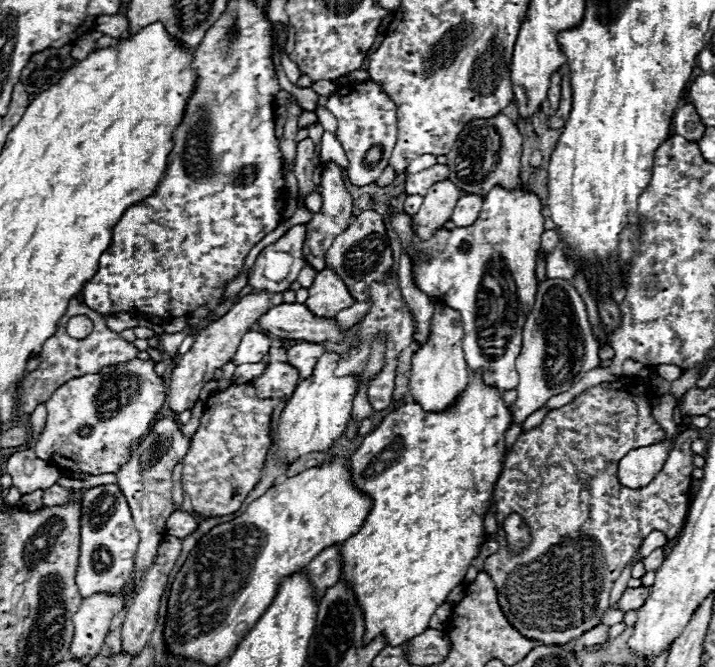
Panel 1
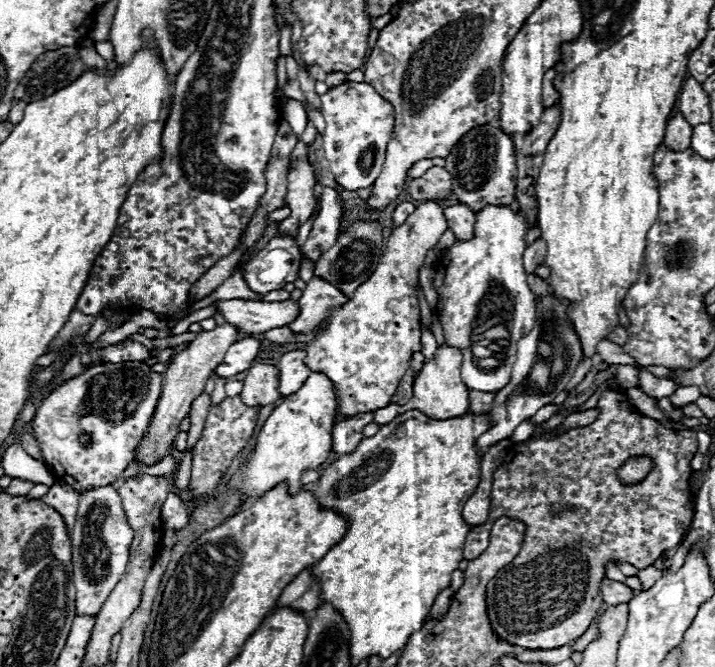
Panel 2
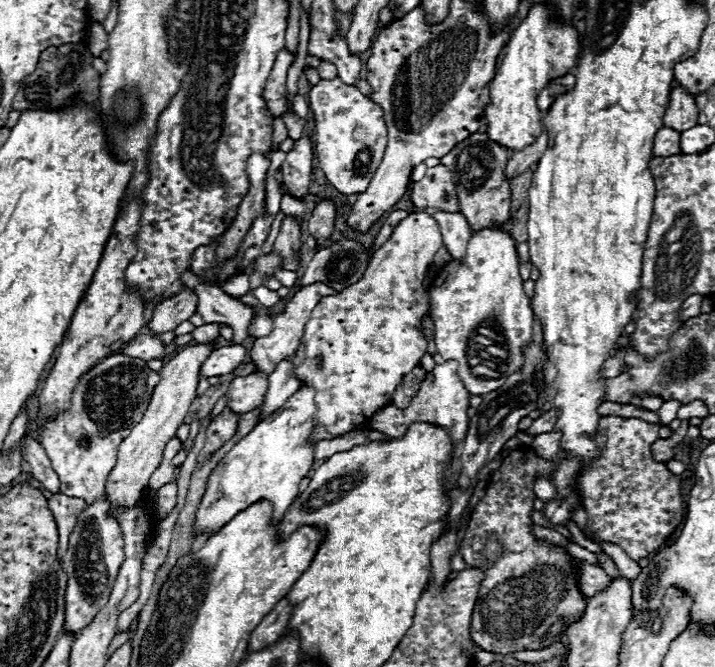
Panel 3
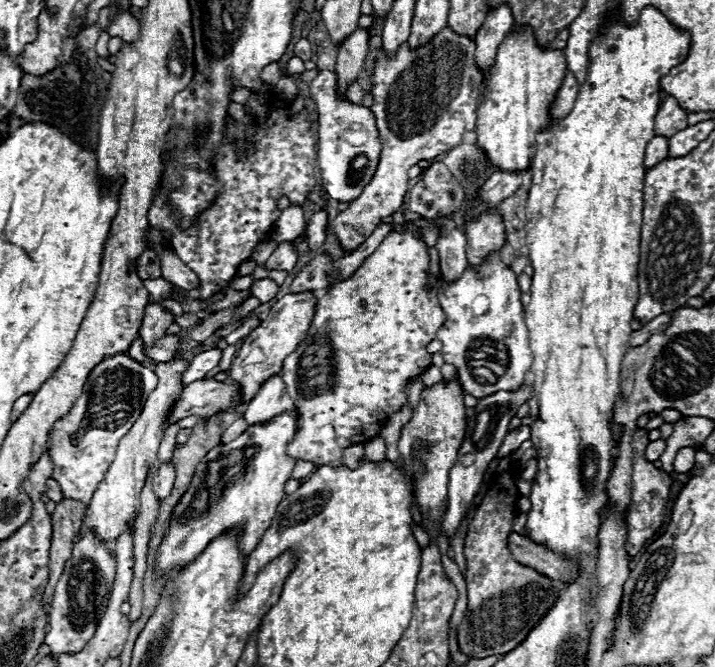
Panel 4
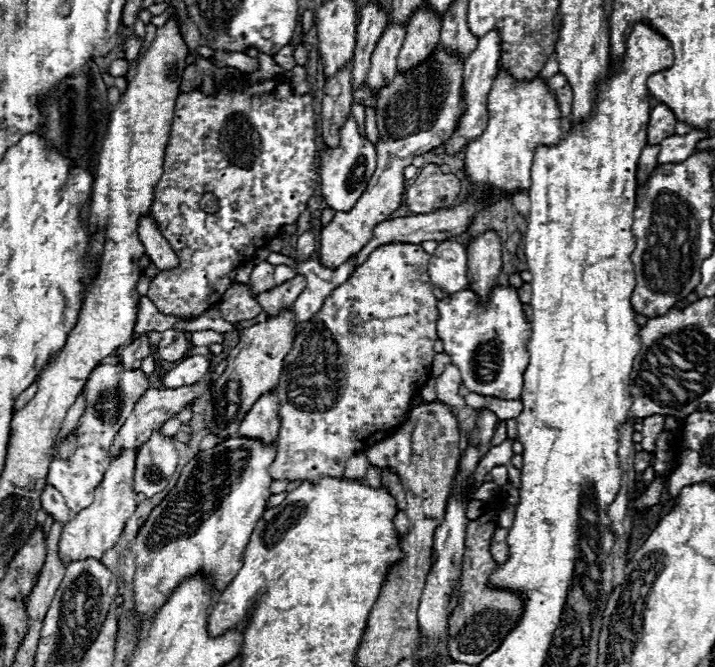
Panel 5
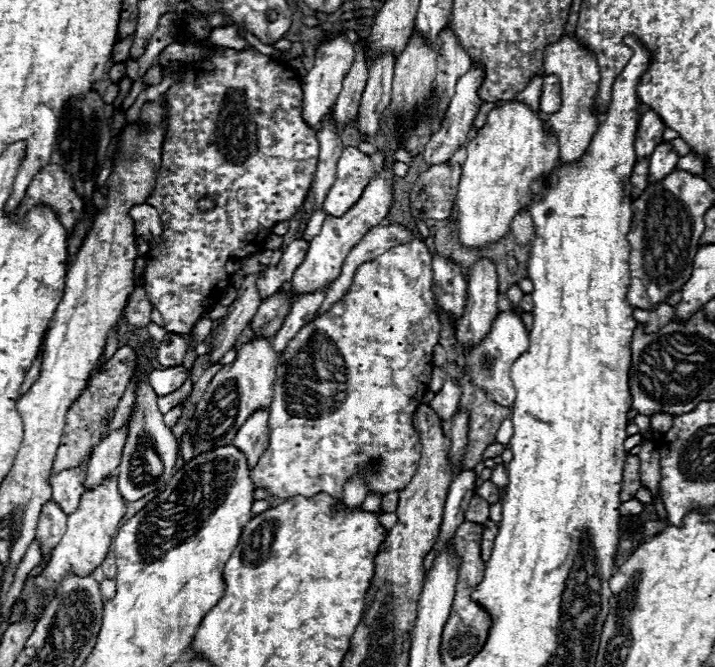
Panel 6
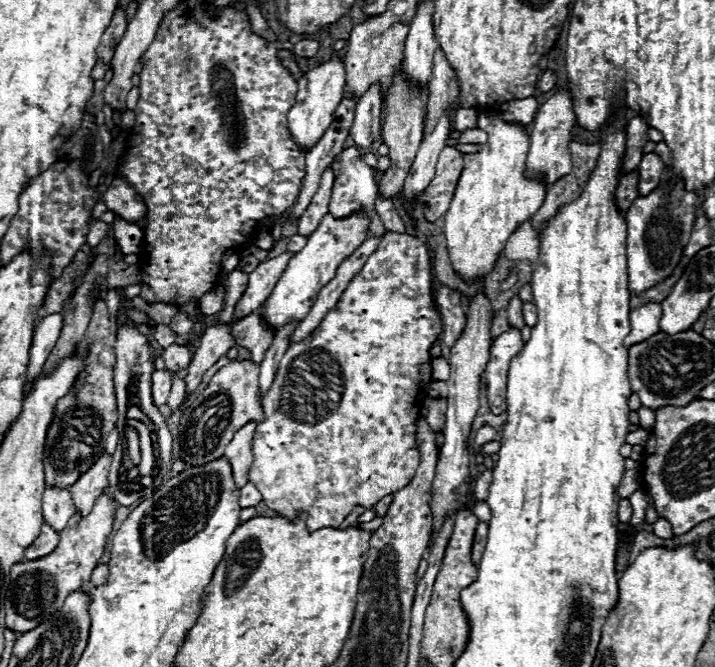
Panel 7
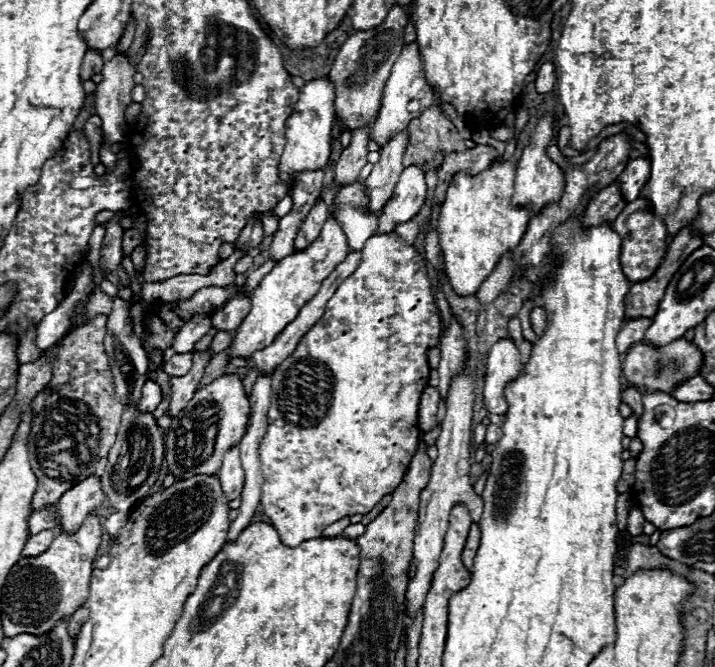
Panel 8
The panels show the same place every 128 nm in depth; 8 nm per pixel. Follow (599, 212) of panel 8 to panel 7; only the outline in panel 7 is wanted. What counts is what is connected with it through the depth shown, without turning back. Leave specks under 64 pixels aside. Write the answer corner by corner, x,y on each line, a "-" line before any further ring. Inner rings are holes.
628,172
620,178
616,192
614,192
614,200
620,212
626,212
630,208
630,204
638,198
638,172

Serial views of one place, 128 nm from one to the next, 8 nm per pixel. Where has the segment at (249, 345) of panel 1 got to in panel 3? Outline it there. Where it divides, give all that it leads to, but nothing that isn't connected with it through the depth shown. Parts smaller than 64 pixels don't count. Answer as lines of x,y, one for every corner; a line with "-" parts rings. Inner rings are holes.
222,346
222,348
216,348
202,364
200,368
200,376
222,376
222,374
228,374
232,372
238,364
244,362
248,350
244,346

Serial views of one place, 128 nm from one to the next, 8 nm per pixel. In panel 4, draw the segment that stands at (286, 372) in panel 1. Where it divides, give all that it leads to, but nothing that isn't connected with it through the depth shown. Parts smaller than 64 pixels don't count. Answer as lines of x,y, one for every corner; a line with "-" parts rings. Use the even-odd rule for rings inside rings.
204,378
186,384
180,392
180,398
174,402
168,414
168,424
174,424
186,416
202,416
202,418
212,416
218,410
228,408
236,398
236,394
238,394
236,386
216,382
214,378

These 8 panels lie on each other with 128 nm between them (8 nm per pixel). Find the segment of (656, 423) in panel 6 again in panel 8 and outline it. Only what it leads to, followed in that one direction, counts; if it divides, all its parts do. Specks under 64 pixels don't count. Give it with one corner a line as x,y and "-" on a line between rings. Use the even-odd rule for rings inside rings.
628,388
622,392
622,402
628,404
634,412
638,412
638,416
642,414
642,400
640,400
640,394
636,392
636,388

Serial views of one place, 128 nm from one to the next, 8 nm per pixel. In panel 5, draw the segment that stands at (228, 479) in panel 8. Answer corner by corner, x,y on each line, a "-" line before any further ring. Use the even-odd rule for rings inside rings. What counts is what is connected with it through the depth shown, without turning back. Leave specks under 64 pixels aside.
268,392
256,400
250,412
244,416
238,434
244,438
260,440
262,444
272,444
278,436
278,398
274,392

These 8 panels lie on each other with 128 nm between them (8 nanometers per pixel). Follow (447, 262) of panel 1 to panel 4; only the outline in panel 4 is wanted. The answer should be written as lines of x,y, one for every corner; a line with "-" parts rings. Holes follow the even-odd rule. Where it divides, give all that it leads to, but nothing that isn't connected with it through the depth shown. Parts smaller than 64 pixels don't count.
492,254
486,264
478,268
468,268
460,280
452,284
436,284
438,302
446,314
446,322
438,330
436,338
442,342
442,358
448,364
454,364
460,374
462,390
474,398
484,398
494,392
518,390
532,364
530,348
528,348
528,328
524,322
524,308
520,302
520,288
516,282
516,274
502,264
500,254
-
482,340
480,350
490,348
492,356
502,356
502,366
506,372
496,380
496,384
478,384
468,368
468,356
474,342

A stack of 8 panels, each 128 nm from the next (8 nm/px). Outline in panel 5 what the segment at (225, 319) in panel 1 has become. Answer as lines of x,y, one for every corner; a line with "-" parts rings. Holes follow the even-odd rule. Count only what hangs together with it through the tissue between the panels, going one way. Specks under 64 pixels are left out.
136,448
114,458
104,472
102,482
94,490
94,502
80,512
76,512
68,524
64,524
60,544
58,544
58,558
68,564
72,560
100,560
120,538
122,528
126,520
136,510
136,494
132,490
132,478
134,478
134,460
136,460

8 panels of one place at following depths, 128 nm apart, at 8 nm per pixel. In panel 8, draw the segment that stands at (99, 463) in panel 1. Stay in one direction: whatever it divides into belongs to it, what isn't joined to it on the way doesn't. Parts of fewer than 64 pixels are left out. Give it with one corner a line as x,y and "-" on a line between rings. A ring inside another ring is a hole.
54,508
50,510
40,510
40,512
32,512
28,518
28,534
34,536
42,530
52,530
56,528
56,512

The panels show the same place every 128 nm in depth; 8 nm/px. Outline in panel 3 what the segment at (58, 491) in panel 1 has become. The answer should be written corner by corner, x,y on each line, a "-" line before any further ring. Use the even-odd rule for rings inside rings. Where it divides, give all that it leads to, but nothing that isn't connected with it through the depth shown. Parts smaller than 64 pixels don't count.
52,494
48,506
58,526
58,560
62,562
68,548
68,536
78,524
78,514
86,508
86,502
82,498
72,498
66,494

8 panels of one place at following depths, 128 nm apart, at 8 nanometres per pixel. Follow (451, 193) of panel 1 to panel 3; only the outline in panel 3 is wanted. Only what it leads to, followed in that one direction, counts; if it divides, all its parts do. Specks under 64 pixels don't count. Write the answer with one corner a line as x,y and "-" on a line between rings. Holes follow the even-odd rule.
410,212
370,258
364,276
352,286
324,296
314,308
300,348
292,356
300,386
316,390
312,444
370,426
370,418
390,406
402,378
420,364
428,344
422,318
430,316
424,278
440,244
442,236
432,216

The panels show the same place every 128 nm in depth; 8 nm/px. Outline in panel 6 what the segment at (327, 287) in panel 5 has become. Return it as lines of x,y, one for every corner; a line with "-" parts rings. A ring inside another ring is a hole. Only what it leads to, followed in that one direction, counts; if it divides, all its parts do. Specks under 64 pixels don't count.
326,288
322,292
306,294
306,296
300,296
298,300
294,300
282,328
278,330
278,334
272,340
272,350
276,354
282,354
286,350
288,342
298,334
298,330
314,320
314,312
320,308
320,304
324,300
324,292
326,292

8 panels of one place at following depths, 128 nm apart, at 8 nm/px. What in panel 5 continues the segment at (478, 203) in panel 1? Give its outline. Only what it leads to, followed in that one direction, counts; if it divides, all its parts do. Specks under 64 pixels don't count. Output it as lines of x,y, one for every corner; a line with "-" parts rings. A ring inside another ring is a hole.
440,242
428,260
428,272
438,300
468,286
466,248
458,242

